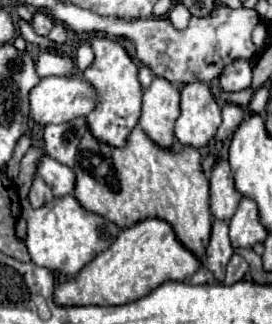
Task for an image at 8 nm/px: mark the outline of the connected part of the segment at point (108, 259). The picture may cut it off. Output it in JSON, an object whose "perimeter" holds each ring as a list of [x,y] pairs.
{"perimeter":[[[148,217],[122,229],[118,239],[102,255],[94,257],[74,279],[60,283],[54,297],[62,305],[122,305],[142,299],[142,295],[148,295],[154,287],[170,279],[188,281],[200,267],[202,261],[178,241],[168,221]]]}

